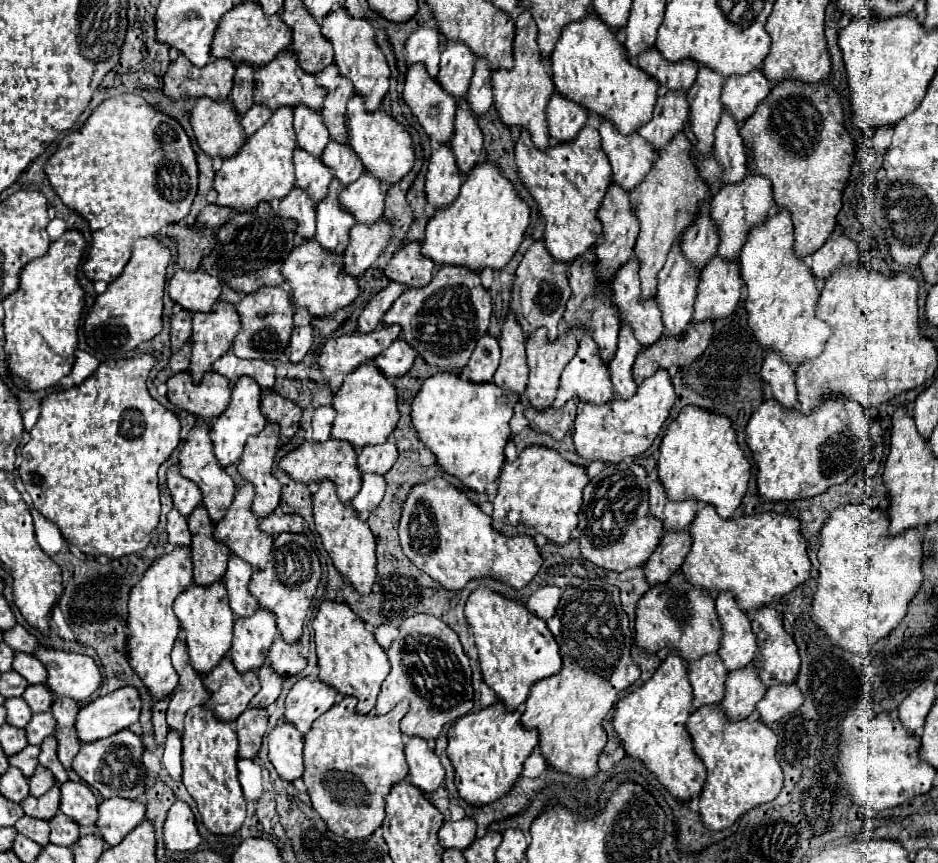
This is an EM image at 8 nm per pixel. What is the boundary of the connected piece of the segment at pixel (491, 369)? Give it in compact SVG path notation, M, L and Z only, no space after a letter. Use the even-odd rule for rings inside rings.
M483 334L477 340L477 346L473 350L473 356L469 360L469 374L467 378L473 382L491 382L495 376L495 370L499 366L499 340L491 334Z

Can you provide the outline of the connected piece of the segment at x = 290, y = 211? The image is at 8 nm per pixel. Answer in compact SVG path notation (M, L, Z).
M293 188L279 204L279 214L285 218L293 218L297 222L297 232L303 238L315 236L315 202L309 192L303 188Z

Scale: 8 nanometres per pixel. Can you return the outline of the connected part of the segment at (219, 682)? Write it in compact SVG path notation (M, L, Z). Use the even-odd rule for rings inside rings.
M223 658L209 674L205 674L203 684L211 690L207 706L215 712L217 718L237 720L239 714L247 708L249 700L259 692L259 678L255 670L245 674L237 672L229 658Z

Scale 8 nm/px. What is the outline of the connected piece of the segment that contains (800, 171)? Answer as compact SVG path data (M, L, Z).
M783 80L781 84L775 84L771 88L769 96L743 122L741 136L745 138L745 144L749 148L749 170L755 174L765 174L773 184L777 206L791 210L791 220L795 224L795 252L805 258L829 240L837 222L835 218L841 210L843 190L857 156L855 140L845 128L843 96L823 82L809 84L801 80Z

